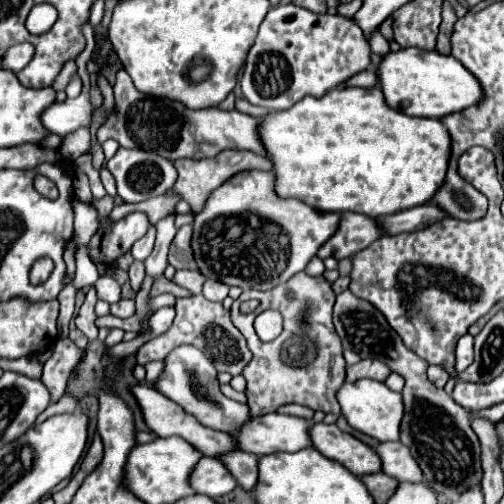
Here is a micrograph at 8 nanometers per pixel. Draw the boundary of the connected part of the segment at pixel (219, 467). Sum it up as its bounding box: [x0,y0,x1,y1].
[191,458,237,498]

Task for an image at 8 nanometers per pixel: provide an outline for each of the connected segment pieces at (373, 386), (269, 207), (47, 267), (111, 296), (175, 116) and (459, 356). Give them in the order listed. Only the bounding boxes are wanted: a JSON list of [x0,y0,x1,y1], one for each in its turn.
[[337,378,405,442],[191,170,341,290],[31,258,55,284],[95,276,121,304],[90,68,267,170],[455,334,473,374]]

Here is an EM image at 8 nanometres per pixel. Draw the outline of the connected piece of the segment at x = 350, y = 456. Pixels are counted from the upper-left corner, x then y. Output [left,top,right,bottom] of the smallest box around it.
[311,422,381,476]

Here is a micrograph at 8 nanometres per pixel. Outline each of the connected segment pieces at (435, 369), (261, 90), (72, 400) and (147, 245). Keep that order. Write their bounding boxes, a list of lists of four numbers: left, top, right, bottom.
[[427,366,449,388],[241,4,371,110],[39,394,77,422],[131,226,155,260]]

